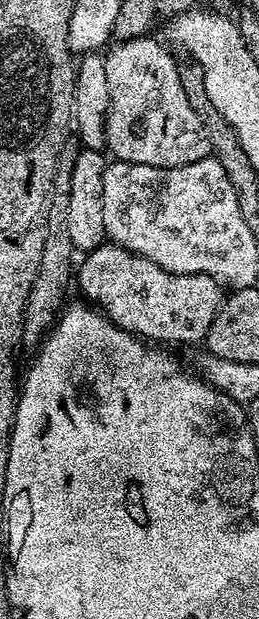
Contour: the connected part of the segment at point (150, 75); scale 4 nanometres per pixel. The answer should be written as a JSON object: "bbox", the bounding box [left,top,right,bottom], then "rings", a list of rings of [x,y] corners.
{"bbox":[104,35,211,168],"rings":[[[147,35],[134,40],[123,40],[114,43],[104,53],[107,86],[111,94],[107,116],[107,148],[111,156],[113,151],[112,159],[123,164],[182,168],[191,162],[206,159],[211,152],[209,142],[198,114],[195,114],[183,92],[178,62],[173,61],[172,54],[153,39],[152,35]]]}

